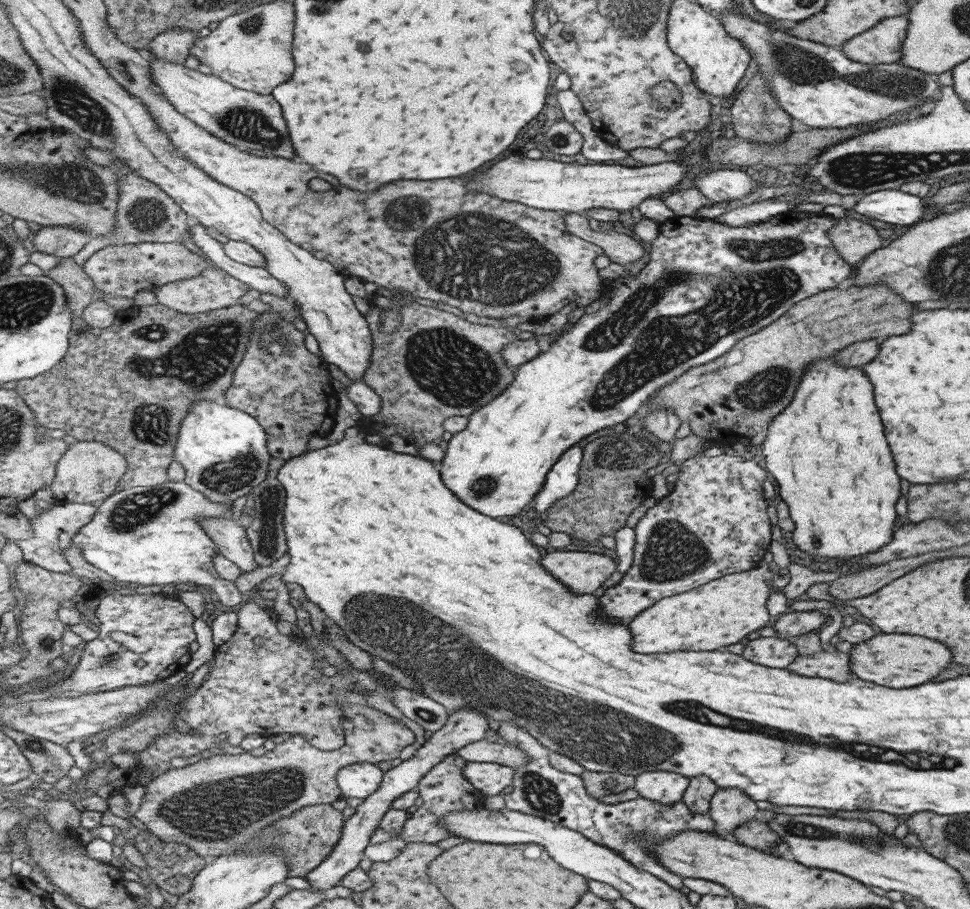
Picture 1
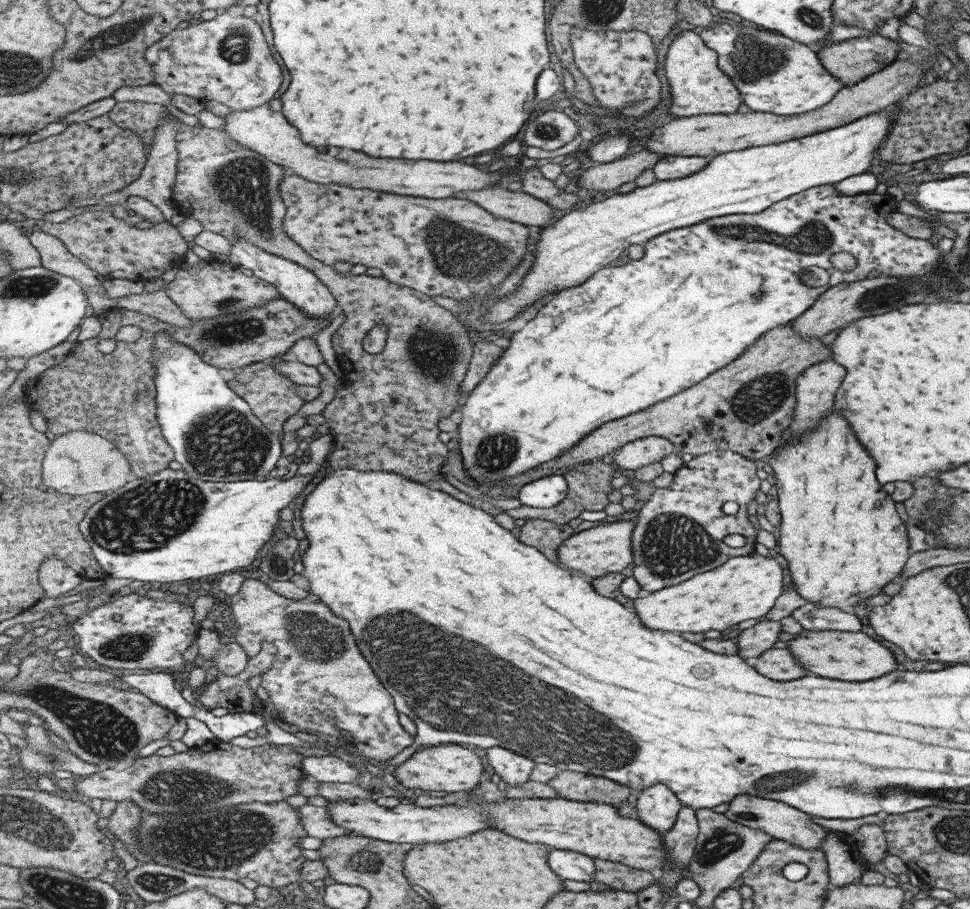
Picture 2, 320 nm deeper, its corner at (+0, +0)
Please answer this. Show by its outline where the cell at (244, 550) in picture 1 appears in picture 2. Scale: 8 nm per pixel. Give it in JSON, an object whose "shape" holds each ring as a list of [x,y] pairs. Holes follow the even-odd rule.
{"shape":[[[250,577],[245,580],[245,583],[241,586],[241,591],[233,597],[232,613],[232,619],[229,623],[231,626],[237,626],[237,629],[233,630],[236,643],[243,646],[243,649],[247,651],[247,655],[249,655],[250,658],[258,656],[259,653],[262,652],[263,643],[273,643],[273,645],[277,647],[277,653],[279,653],[277,654],[277,660],[275,660],[273,666],[270,666],[261,675],[262,682],[260,686],[265,688],[266,692],[268,692],[267,701],[269,704],[275,706],[274,709],[277,713],[280,713],[282,721],[291,725],[296,725],[301,730],[315,730],[336,737],[341,737],[341,732],[348,732],[348,736],[354,738],[352,740],[353,743],[349,742],[348,744],[351,745],[355,751],[361,752],[361,754],[369,759],[379,761],[391,760],[391,758],[395,758],[399,752],[403,752],[405,748],[409,748],[409,746],[413,744],[415,735],[409,734],[409,732],[406,732],[405,728],[401,726],[401,722],[399,722],[399,710],[394,703],[394,696],[383,686],[382,681],[374,671],[374,668],[370,665],[370,662],[366,660],[366,657],[361,654],[361,650],[357,648],[357,642],[355,642],[355,636],[353,636],[353,632],[351,632],[352,629],[351,626],[349,626],[349,622],[343,620],[343,618],[339,618],[339,616],[335,616],[334,612],[331,612],[331,608],[329,608],[323,600],[319,600],[319,596],[310,593],[309,596],[303,600],[291,600],[291,598],[278,594],[275,590],[270,588],[270,585],[261,582],[261,580],[259,581],[258,578],[255,580],[255,578]]]}

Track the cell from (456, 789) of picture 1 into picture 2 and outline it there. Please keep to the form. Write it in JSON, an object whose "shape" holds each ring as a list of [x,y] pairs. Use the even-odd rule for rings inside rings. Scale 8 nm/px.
{"shape":[[[307,803],[298,808],[298,813],[308,836],[313,836],[313,838],[326,839],[354,834],[342,826],[337,826],[332,821],[328,805],[313,806]]]}

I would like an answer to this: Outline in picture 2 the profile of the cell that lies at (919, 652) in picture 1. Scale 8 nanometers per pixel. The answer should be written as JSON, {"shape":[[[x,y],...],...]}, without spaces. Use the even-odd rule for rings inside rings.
{"shape":[[[803,629],[787,642],[787,651],[801,668],[811,675],[833,680],[871,680],[895,670],[895,660],[887,648],[861,631],[839,632],[833,630],[811,631]]]}

